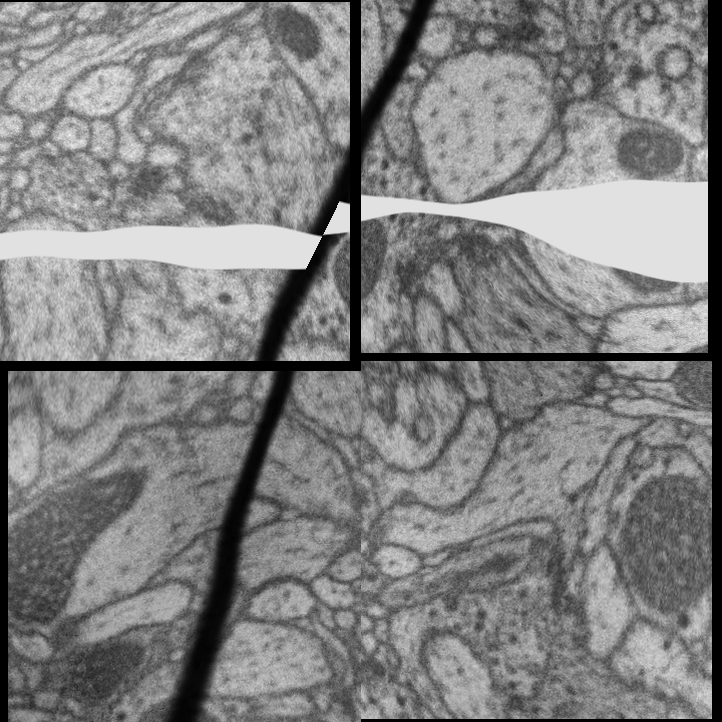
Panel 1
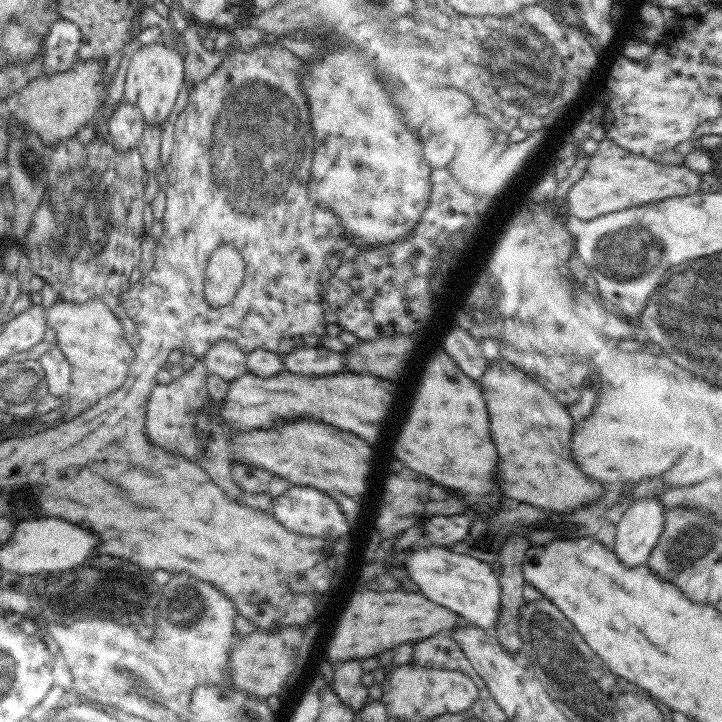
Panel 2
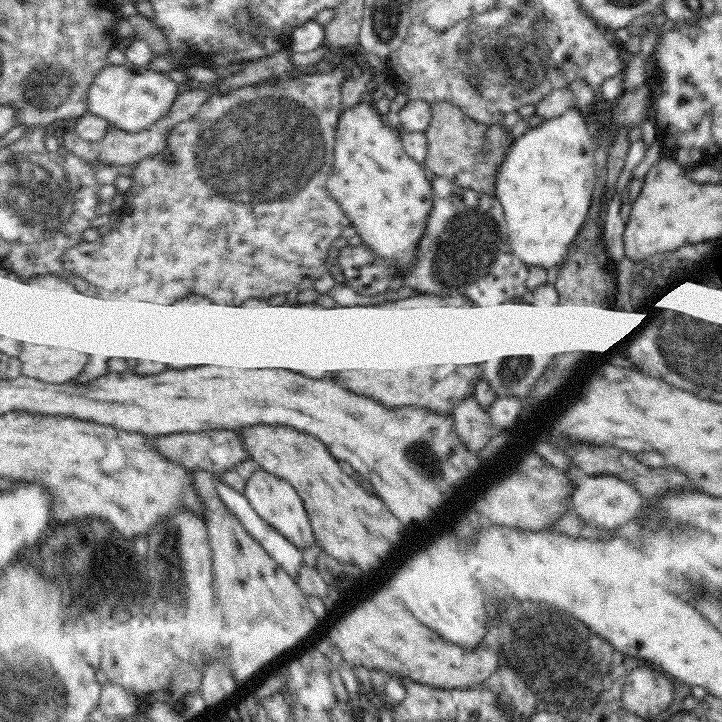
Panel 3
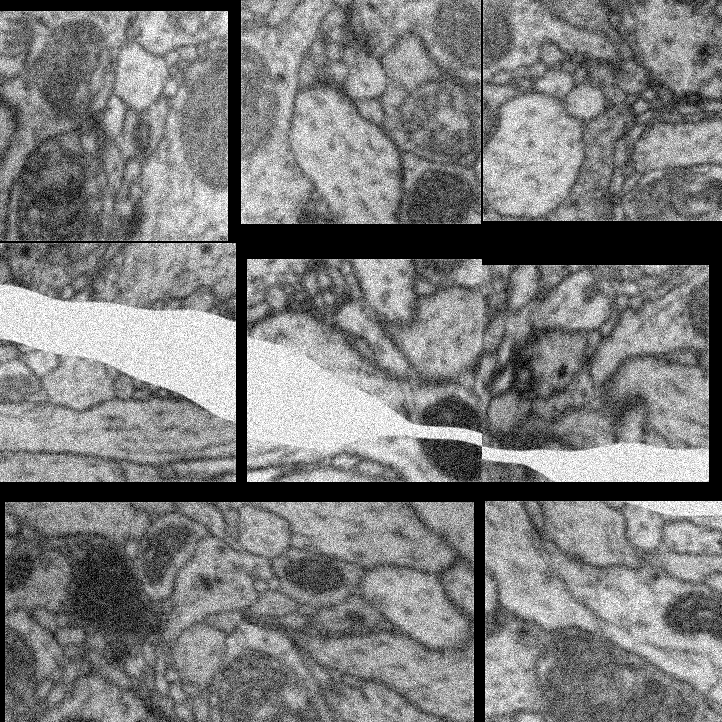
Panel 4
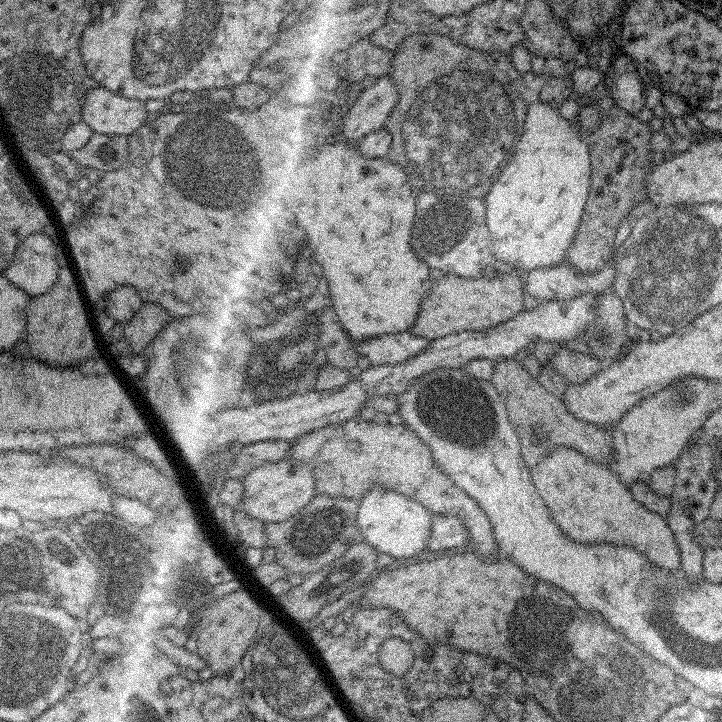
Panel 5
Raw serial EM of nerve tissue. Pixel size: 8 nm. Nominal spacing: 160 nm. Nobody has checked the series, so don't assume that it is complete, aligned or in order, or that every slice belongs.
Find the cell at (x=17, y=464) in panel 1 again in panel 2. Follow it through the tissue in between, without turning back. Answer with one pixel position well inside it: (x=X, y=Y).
(x=58, y=371)

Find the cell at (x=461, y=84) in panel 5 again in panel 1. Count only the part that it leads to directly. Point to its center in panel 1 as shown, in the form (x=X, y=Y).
(x=395, y=103)

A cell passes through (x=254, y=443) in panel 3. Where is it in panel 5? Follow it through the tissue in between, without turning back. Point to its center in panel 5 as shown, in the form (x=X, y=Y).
(x=357, y=460)

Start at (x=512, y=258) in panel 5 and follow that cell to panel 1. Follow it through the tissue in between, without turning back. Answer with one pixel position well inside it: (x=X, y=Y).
(x=484, y=114)

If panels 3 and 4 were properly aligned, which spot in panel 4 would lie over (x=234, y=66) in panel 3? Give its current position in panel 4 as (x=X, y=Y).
(x=196, y=36)

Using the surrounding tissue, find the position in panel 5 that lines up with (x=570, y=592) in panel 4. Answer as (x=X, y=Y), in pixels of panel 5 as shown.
(x=550, y=552)

